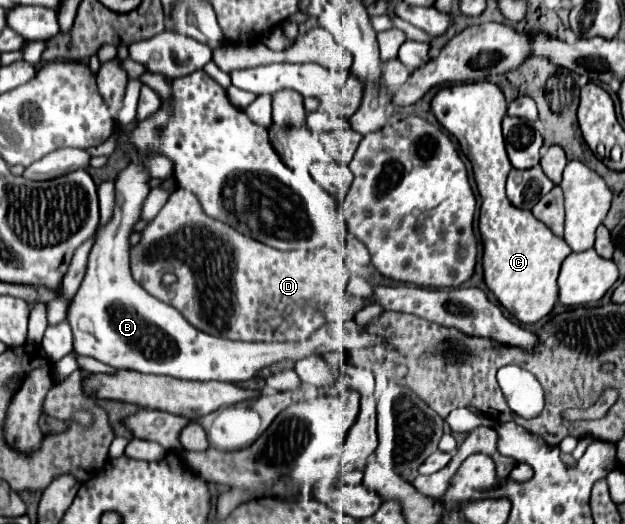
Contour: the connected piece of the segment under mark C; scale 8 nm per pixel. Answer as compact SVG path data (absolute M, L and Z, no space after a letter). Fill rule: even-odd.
M468 82L468 84L456 84L442 88L432 98L432 112L438 118L438 122L456 136L460 142L462 152L468 156L474 168L474 178L478 184L478 192L482 198L480 206L480 232L484 242L484 282L490 288L490 292L498 298L498 302L522 324L536 324L544 316L548 316L556 302L558 302L558 272L562 262L572 254L570 246L564 238L558 238L548 226L544 226L540 220L532 216L530 210L520 210L510 204L506 198L506 178L512 170L512 164L506 156L506 144L502 136L502 118L506 116L506 98L504 92L494 82Z

